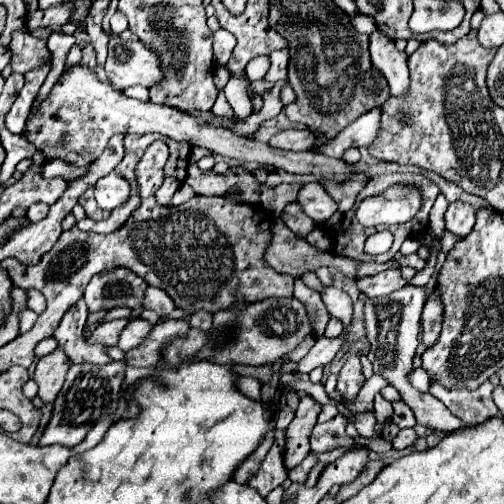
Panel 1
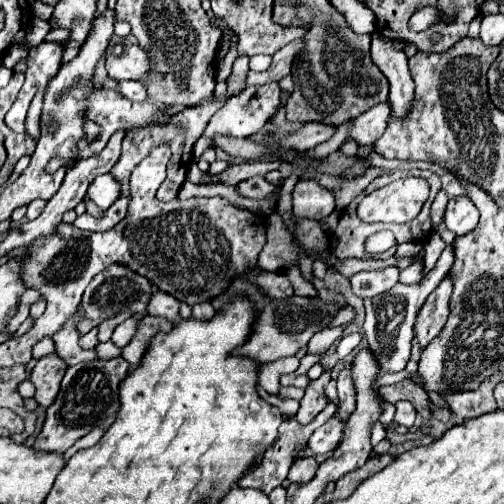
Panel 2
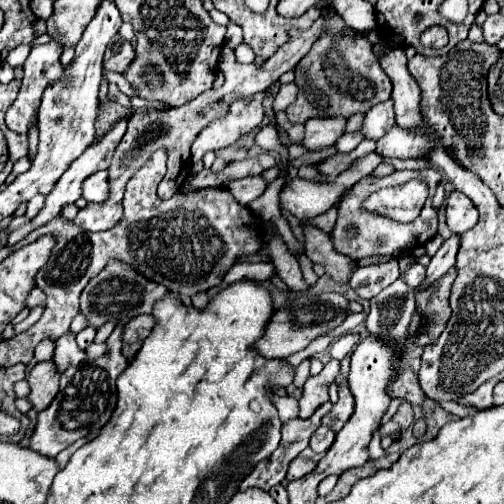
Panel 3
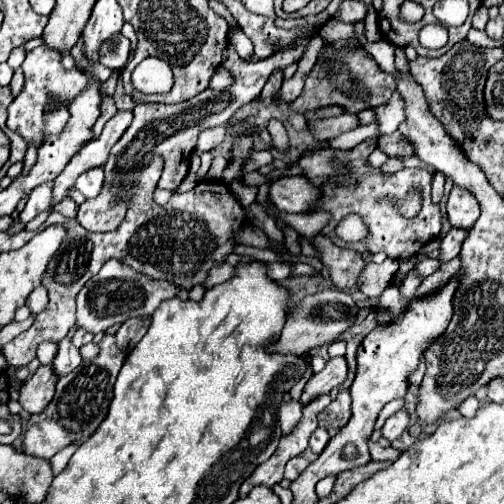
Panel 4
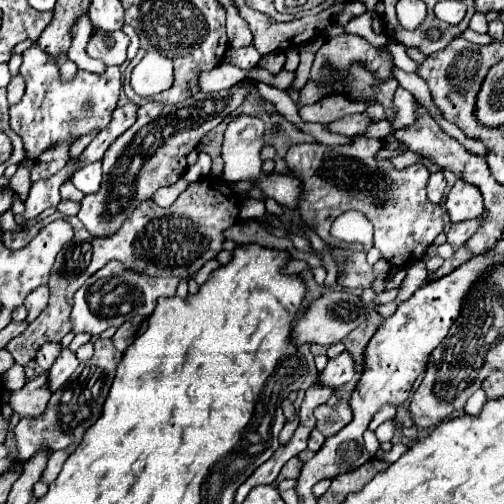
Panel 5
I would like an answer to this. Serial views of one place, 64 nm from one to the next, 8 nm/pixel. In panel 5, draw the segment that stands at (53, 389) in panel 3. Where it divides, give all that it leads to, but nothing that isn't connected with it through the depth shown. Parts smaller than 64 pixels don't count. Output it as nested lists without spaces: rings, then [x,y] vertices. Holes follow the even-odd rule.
[[[46,372],[28,380],[24,388],[10,394],[10,406],[20,418],[38,418],[50,400]]]

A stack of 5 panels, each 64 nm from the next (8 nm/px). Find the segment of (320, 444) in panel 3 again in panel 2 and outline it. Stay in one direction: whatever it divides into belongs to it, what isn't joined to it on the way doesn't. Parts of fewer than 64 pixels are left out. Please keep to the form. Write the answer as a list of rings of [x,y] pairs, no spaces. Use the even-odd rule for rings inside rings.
[[[328,420],[310,436],[308,446],[312,448],[314,454],[328,454],[336,448],[338,440],[342,438],[342,430],[344,430],[344,424],[340,424],[340,420]]]

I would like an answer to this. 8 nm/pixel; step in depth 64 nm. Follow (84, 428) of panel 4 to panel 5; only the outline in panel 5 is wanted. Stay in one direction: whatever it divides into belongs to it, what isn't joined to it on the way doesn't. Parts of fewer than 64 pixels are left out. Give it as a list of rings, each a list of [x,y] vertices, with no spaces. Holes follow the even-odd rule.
[[[98,338],[94,342],[94,356],[88,362],[82,362],[76,368],[76,372],[64,382],[64,388],[60,388],[60,392],[56,392],[50,398],[46,412],[38,418],[24,418],[16,424],[14,428],[14,440],[18,448],[16,458],[22,462],[28,460],[28,456],[36,454],[36,448],[40,448],[40,444],[44,444],[50,452],[64,450],[72,444],[78,444],[82,440],[82,434],[100,418],[102,404],[108,396],[112,376],[120,358],[122,358],[122,352],[118,352],[112,346],[112,340]]]

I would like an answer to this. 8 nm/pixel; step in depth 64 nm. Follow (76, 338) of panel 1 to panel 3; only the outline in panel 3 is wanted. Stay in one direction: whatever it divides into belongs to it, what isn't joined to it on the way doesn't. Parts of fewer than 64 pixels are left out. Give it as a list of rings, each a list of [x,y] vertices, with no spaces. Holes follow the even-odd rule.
[[[64,334],[60,340],[56,340],[56,352],[54,352],[54,364],[58,372],[68,370],[70,366],[78,366],[82,360],[86,360],[86,354],[78,348],[74,334]]]

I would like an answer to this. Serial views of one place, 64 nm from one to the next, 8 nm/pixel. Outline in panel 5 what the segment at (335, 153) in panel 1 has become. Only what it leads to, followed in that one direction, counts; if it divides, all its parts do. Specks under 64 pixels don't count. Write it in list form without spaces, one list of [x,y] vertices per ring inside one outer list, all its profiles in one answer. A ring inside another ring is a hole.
[[[398,86],[396,94],[394,94],[394,106],[398,108],[398,116],[394,120],[396,128],[410,126],[412,122],[418,120],[418,100],[402,86]]]

